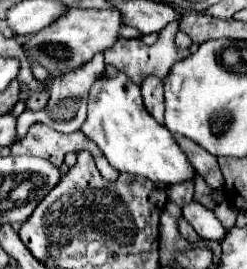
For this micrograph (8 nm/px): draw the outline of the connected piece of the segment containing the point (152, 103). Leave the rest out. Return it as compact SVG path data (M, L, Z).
M146 77L144 83L140 85L142 89L142 97L144 97L144 105L148 109L148 113L160 123L164 125L164 95L162 95L162 81L158 77Z

